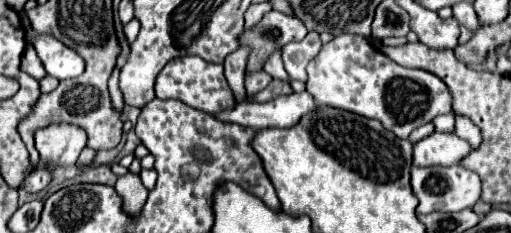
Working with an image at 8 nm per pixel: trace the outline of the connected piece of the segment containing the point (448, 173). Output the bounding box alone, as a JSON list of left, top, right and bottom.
[412,164,480,214]

